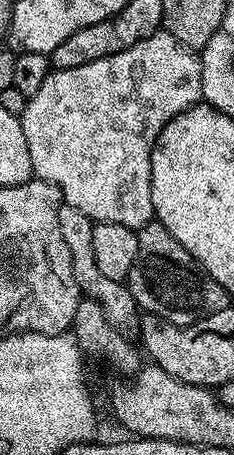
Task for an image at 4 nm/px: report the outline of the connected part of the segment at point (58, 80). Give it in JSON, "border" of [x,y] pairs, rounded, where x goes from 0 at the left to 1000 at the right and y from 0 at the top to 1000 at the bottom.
{"border":[[[701,64],[667,68],[645,81],[594,90],[594,99],[560,99],[560,108],[526,108],[526,116],[491,116],[457,125],[423,125],[423,134],[389,134],[389,143],[338,143],[338,152],[214,154],[201,178],[145,209],[107,220],[107,237],[81,255],[98,275],[98,301],[115,301],[115,330],[132,334],[132,363],[141,382],[188,402],[235,407],[252,415],[265,440],[299,446],[338,468],[355,468],[402,490],[487,490],[491,495],[543,495],[573,503],[598,503],[658,479],[645,451],[645,336],[697,275],[731,266],[765,248],[782,248],[808,235],[833,235],[863,224],[868,160],[859,158],[859,125],[829,105],[782,99],[731,73]]]}

